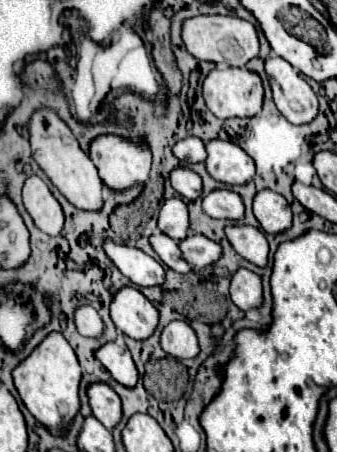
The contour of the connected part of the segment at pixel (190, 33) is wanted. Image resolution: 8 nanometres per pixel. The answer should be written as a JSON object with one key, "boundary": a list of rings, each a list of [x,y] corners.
{"boundary":[[[193,16],[181,26],[181,38],[189,54],[199,60],[209,60],[215,64],[243,66],[259,54],[259,40],[255,26],[247,20],[235,16]]]}

